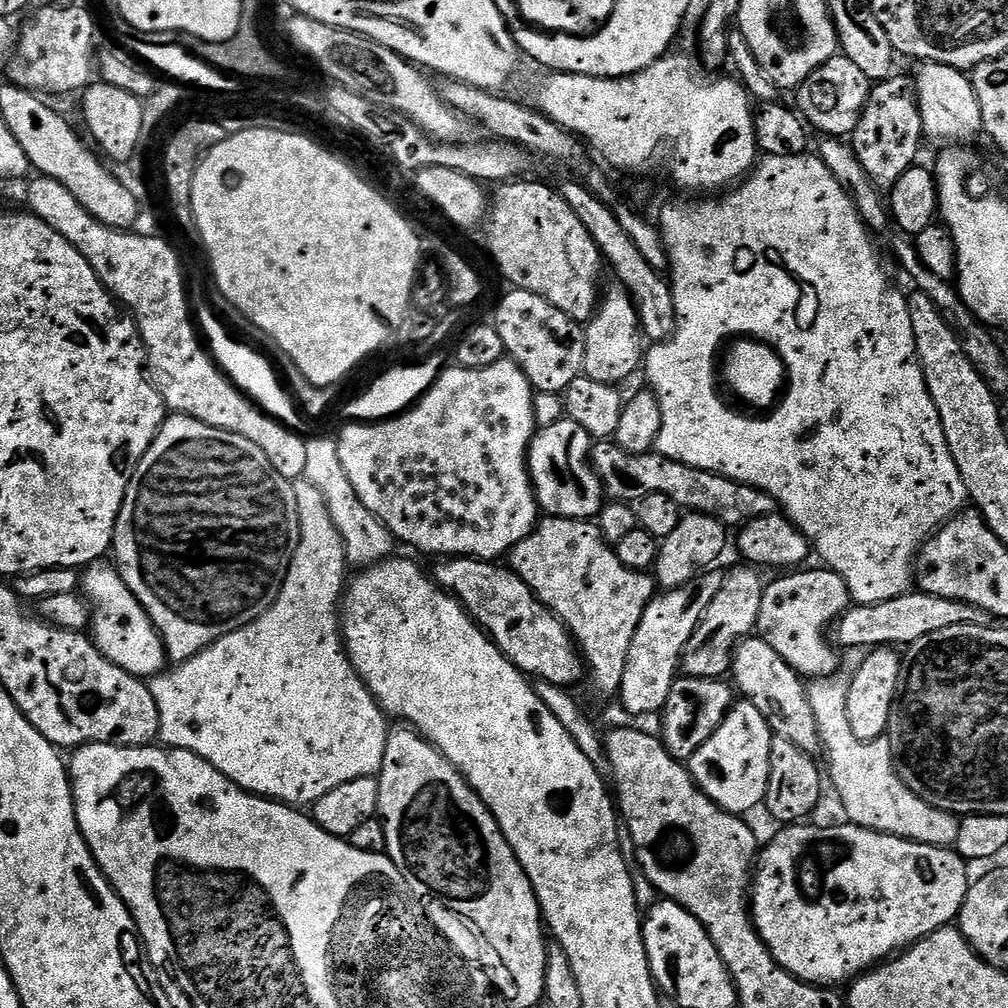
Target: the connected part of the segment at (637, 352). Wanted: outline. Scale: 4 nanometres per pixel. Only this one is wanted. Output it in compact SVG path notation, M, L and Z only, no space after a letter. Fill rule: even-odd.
M623 290L617 292L603 293L602 299L597 307L596 315L588 321L584 337L586 338L586 358L584 359L583 375L594 378L594 382L606 382L617 386L623 385L623 380L628 380L632 375L637 375L642 364L642 333L640 330L640 318L632 305L632 297Z

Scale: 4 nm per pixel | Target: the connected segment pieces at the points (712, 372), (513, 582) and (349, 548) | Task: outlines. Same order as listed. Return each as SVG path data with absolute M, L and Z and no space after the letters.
M723 332L716 340L716 348L712 348L708 376L712 376L712 396L716 396L720 409L727 416L748 420L748 424L776 420L784 412L788 396L792 396L792 364L788 364L780 344L760 336L760 332Z
M468 556L444 558L437 564L440 565L437 566L436 572L434 571L436 583L445 592L452 593L460 601L460 605L472 615L472 619L487 632L489 638L502 650L502 654L506 654L509 662L520 669L525 676L554 682L567 689L571 689L572 684L578 683L580 679L582 681L585 679L586 665L576 641L572 639L572 633L533 594L530 586L526 586L526 582L522 582L522 578L518 578L518 574L512 571L511 567L504 565L503 568L503 563L490 560L472 560Z
M320 436L317 440L305 439L306 470L303 479L318 486L322 496L326 498L326 506L330 510L330 518L334 518L334 526L338 526L338 534L344 543L344 552L348 556L348 563L352 566L371 566L393 555L392 544L394 537L381 520L354 494L354 486L350 486L350 478L346 478L346 470L342 470L342 458L338 458L336 440Z

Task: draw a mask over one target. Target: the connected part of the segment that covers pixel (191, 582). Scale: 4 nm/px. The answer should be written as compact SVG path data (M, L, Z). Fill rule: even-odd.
M172 414L164 421L160 431L156 433L154 442L146 450L140 460L130 486L126 490L126 498L122 510L118 514L116 536L112 540L115 563L119 565L120 576L130 586L130 590L138 598L146 614L152 619L152 625L160 631L164 640L164 651L169 661L188 660L202 649L208 648L215 640L254 622L276 601L284 585L286 574L290 570L290 562L294 558L294 550L300 545L300 523L298 522L298 502L294 498L293 481L282 478L274 466L270 466L270 458L254 446L254 442L242 438L242 434L230 434L226 430L218 430L214 426L206 426L206 422L198 422L189 416Z

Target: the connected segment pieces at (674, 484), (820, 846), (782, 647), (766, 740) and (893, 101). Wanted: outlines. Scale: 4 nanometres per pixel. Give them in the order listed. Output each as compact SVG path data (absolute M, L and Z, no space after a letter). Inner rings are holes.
M597 440L593 443L590 459L604 484L605 493L616 502L638 502L646 498L646 494L666 494L666 498L674 498L685 513L701 512L703 516L713 516L732 530L739 529L754 518L773 515L778 508L773 496L754 486L674 462L674 458L666 458L655 450L628 452L612 440Z
M808 822L781 827L780 833L765 848L763 845L759 849L758 859L754 865L754 879L750 885L752 923L756 925L758 934L764 939L764 945L770 950L776 963L785 968L791 976L796 976L799 980L804 981L805 984L836 986L832 984L840 984L843 980L851 982L857 976L877 967L881 962L887 961L893 954L899 953L918 940L925 940L939 928L949 927L959 917L960 907L964 905L964 899L970 887L969 865L952 848L919 844L906 838L866 830L851 822L843 823L837 828L824 828L821 832L816 828L811 828L811 823Z
M796 570L791 574L781 575L784 576L781 580L765 587L756 632L759 639L774 646L774 650L778 650L778 654L793 670L800 673L801 677L832 678L837 675L837 649L828 635L841 614L850 607L848 587L837 572L804 571Z
M737 699L726 714L722 726L687 761L686 767L696 779L696 785L722 810L733 814L748 814L751 808L764 803L770 778L770 750L774 733L762 710L748 700Z
M893 74L888 80L873 83L862 116L858 118L858 126L851 134L850 145L876 188L891 190L898 178L917 163L916 155L920 152L923 136L922 114L916 104L913 77Z

